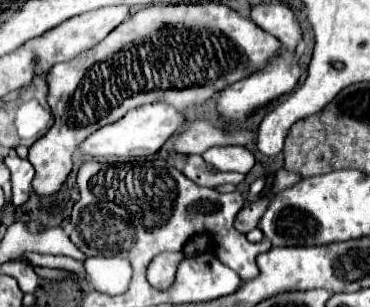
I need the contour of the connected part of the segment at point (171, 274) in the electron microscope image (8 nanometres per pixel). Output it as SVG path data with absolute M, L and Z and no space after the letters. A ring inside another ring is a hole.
M161 253L153 257L153 261L149 263L149 271L147 271L151 285L155 289L167 289L175 279L175 271L181 259L183 259L183 253Z

